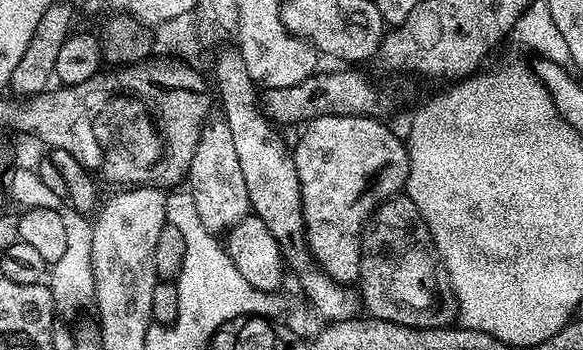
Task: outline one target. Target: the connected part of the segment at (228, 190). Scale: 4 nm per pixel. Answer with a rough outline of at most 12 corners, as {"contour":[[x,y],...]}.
{"contour":[[229,125],[204,126],[186,182],[201,225],[223,233],[251,202]]}

